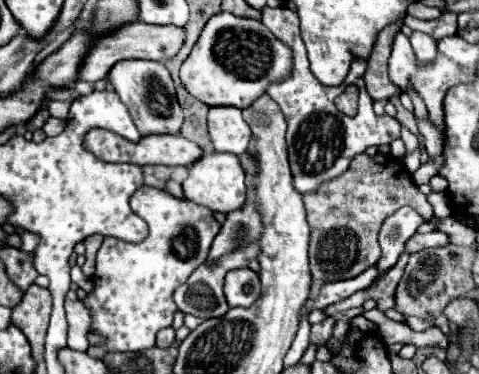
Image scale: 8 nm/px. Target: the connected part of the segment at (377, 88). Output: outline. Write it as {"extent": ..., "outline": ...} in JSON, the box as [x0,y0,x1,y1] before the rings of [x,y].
{"extent":[365,20,403,100],"outline":[[[397,20],[395,24],[381,30],[379,40],[373,48],[373,54],[367,62],[365,84],[367,84],[367,92],[373,100],[383,100],[383,98],[391,98],[391,96],[399,94],[399,90],[395,90],[395,86],[391,86],[391,80],[387,78],[387,58],[391,54],[393,36],[395,36],[395,32],[399,32],[401,24],[403,22]]]}

